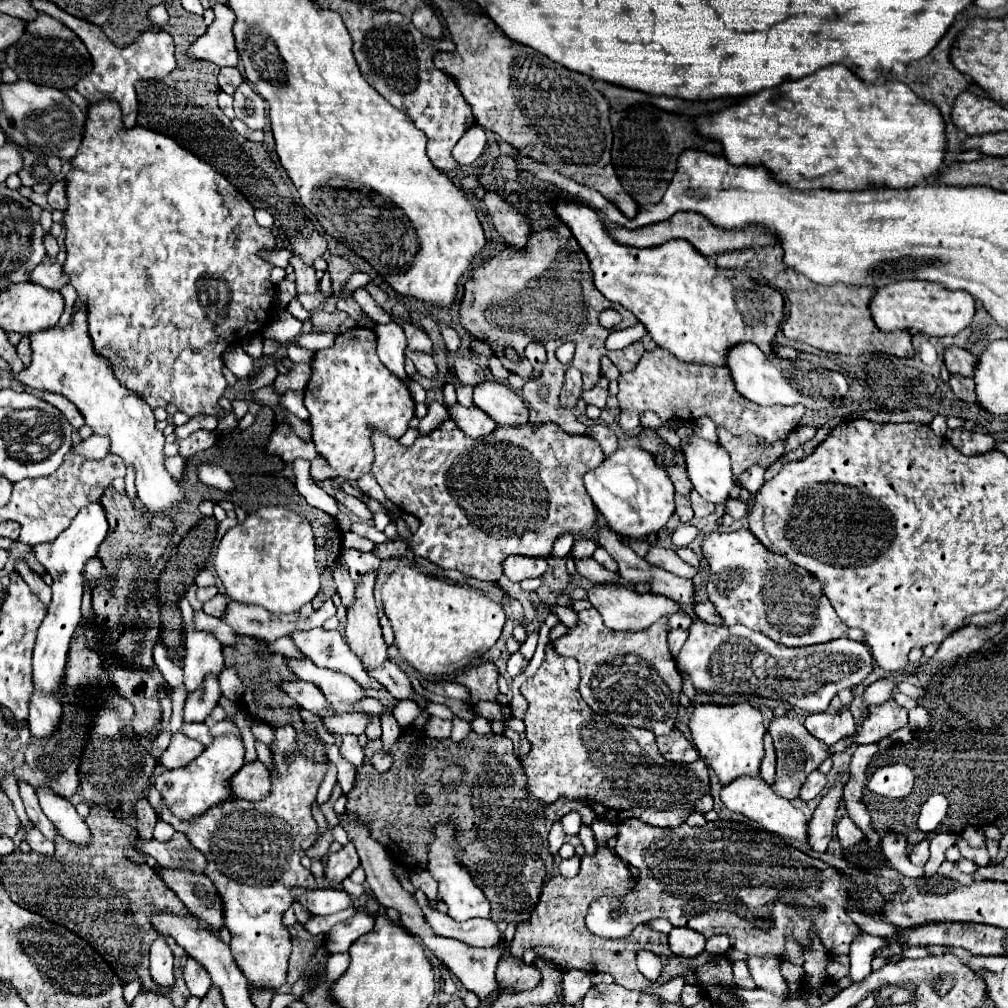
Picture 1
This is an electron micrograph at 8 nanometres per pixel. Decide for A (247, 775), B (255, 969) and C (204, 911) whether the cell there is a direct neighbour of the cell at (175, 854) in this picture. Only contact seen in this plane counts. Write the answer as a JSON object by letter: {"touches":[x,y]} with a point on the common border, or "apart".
{"A":"apart","B":{"touches":[195,847]},"C":{"touches":[182,870]}}

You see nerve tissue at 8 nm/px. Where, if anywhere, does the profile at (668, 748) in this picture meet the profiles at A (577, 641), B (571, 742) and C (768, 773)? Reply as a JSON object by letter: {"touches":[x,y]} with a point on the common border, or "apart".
{"A":{"touches":[666,735]},"B":{"touches":[669,759]},"C":"apart"}

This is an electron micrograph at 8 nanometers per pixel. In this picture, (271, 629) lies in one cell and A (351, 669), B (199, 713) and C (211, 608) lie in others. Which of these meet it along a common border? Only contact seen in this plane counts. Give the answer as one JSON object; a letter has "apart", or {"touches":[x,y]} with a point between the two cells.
{"A":{"touches":[305,629]},"B":"apart","C":{"touches":[223,611]}}

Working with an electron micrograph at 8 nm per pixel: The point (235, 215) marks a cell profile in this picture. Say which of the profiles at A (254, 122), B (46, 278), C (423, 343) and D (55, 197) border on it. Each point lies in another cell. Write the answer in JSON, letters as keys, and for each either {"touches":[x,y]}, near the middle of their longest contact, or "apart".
{"A":"apart","B":{"touches":[65,273]},"C":"apart","D":{"touches":[66,194]}}

